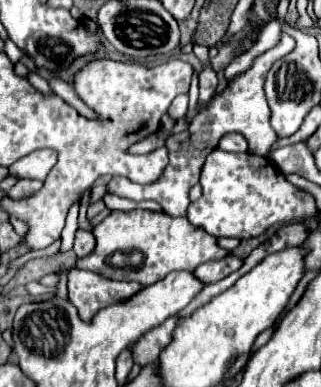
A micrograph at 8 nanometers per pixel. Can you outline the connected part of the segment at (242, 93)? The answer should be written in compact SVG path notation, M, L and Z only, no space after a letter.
M282 33L282 39L280 43L266 51L264 55L260 55L252 69L246 71L244 75L236 77L232 83L228 83L228 87L222 91L222 95L218 95L210 107L202 113L198 113L194 117L194 121L190 123L190 129L186 133L178 133L178 135L170 135L166 139L166 147L168 147L169 162L162 173L162 177L150 185L138 185L126 177L112 177L112 181L108 183L108 193L114 193L114 195L120 195L120 197L128 197L132 201L146 201L146 199L152 199L156 203L162 205L164 213L166 215L172 215L172 217L182 217L186 215L186 209L190 205L190 199L188 199L188 191L192 185L198 183L198 177L200 177L200 167L204 165L204 159L208 155L208 145L210 145L210 151L216 149L218 145L218 139L224 135L224 133L230 133L230 131L240 131L240 135L246 137L248 145L250 145L250 153L254 155L266 155L268 149L272 147L272 143L276 141L276 133L270 125L270 107L266 103L266 95L264 95L264 81L266 81L266 75L272 67L274 61L282 59L284 55L288 55L292 49L296 47L296 41Z

